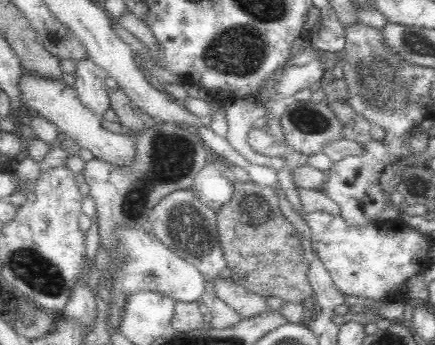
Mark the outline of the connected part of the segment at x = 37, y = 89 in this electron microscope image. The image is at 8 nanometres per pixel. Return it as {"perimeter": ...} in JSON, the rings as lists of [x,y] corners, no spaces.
{"perimeter":[[[27,73],[24,74],[20,85],[23,91],[24,104],[29,109],[48,116],[67,138],[74,140],[82,148],[91,150],[95,158],[99,158],[103,162],[109,162],[117,168],[131,168],[133,166],[133,162],[137,158],[137,144],[135,141],[127,134],[122,135],[104,129],[100,124],[99,117],[95,117],[83,107],[74,89],[65,85],[65,83],[37,79],[37,77]]]}

